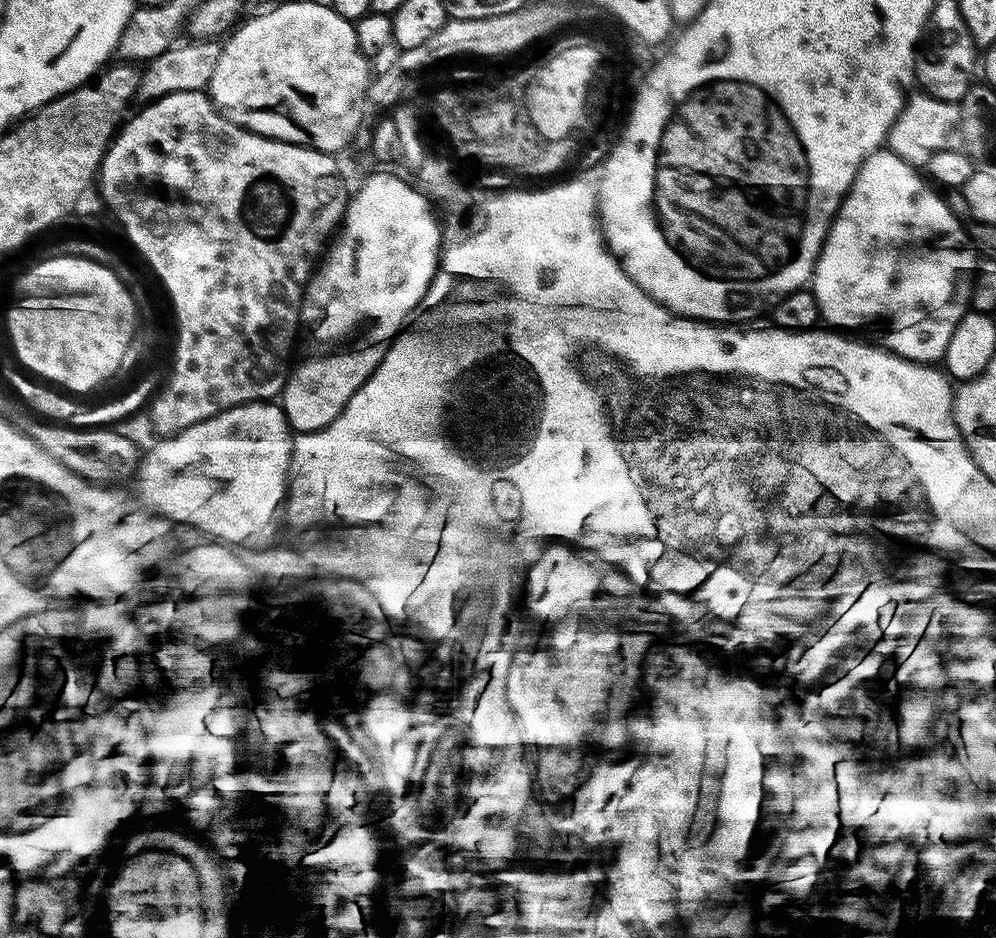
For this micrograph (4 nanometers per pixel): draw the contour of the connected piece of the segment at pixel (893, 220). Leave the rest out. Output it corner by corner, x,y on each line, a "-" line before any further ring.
884,151
871,153
858,170
856,181
828,229
816,269
812,271
810,291
821,317
832,323
829,325
852,330
848,328
869,324
888,332
887,347
897,356
913,362
940,362
960,319
969,311
978,256
972,253
963,226
935,192
937,189
898,153

